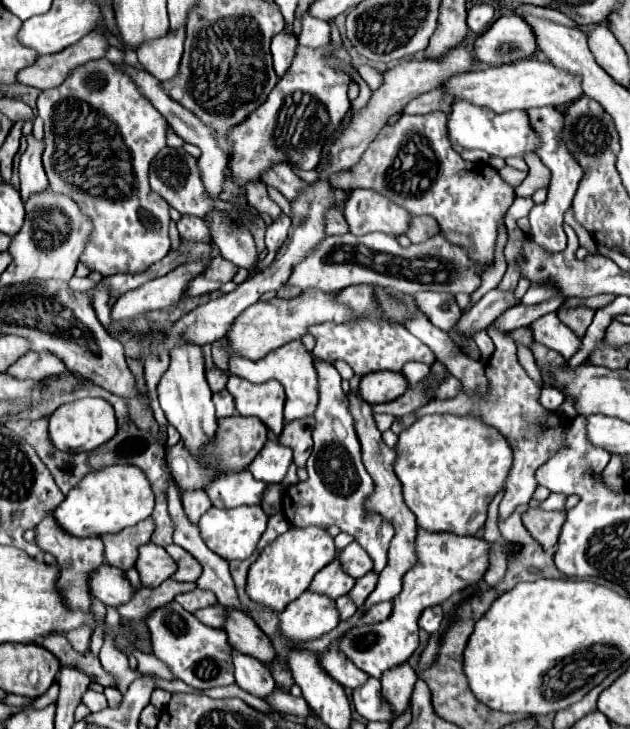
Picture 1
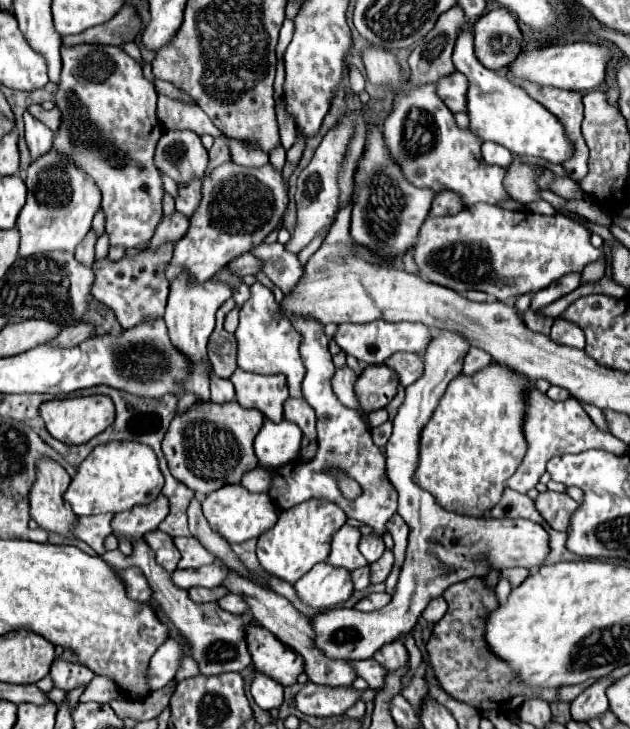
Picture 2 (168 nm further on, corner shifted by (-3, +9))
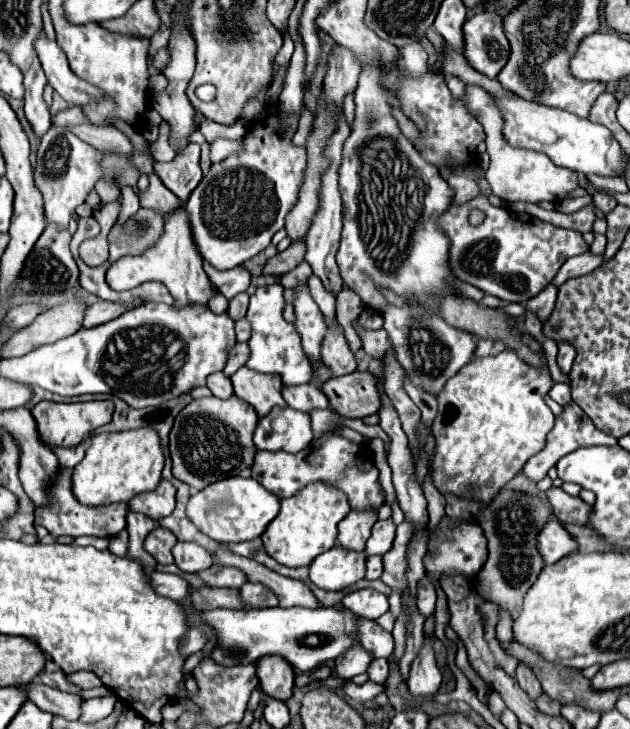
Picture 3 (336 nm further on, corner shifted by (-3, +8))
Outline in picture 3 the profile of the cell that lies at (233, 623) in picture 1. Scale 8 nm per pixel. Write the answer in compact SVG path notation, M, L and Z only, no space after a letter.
M263 656L261 660L257 660L257 676L267 696L275 696L277 700L287 700L291 696L295 684L295 670L285 658Z

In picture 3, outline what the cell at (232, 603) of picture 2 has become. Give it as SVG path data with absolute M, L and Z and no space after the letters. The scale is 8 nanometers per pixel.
M245 582L239 592L241 592L241 600L243 600L245 608L271 608L271 606L277 606L275 594L267 588L263 588L261 584Z

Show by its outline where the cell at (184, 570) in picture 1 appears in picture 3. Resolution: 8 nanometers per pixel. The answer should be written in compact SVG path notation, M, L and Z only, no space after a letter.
M177 542L173 548L173 556L175 556L175 564L183 572L199 572L213 564L211 554L203 546L193 542Z

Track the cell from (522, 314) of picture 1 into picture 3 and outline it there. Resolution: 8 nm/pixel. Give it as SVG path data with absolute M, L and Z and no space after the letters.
M585 252L583 256L575 256L571 260L567 260L561 270L557 272L557 276L553 278L553 286L559 288L561 284L565 284L567 280L571 278L577 278L577 276L585 276L589 272L593 272L595 268L599 268L603 262L603 256L591 256L591 252Z

